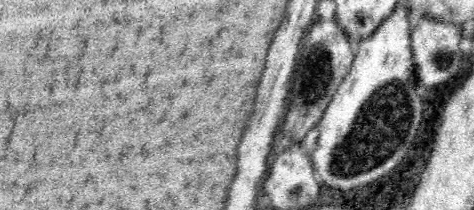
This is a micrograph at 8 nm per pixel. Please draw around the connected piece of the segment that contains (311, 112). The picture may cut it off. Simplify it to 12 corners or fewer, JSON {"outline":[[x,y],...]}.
{"outline":[[336,19],[303,35],[279,136],[318,125],[355,47]]}

